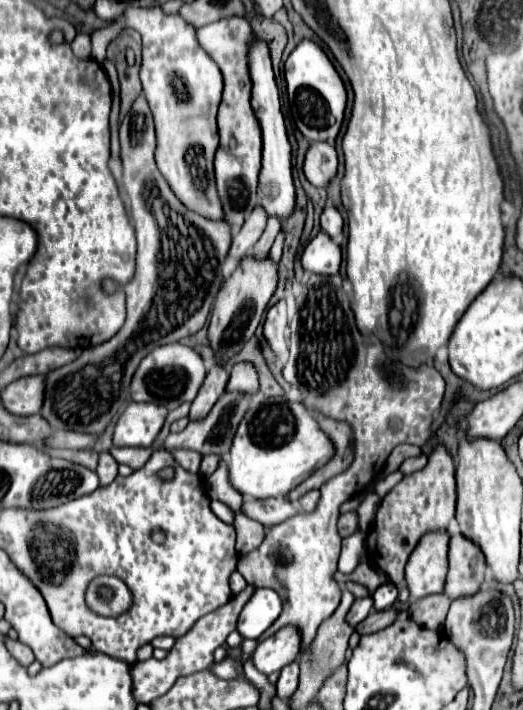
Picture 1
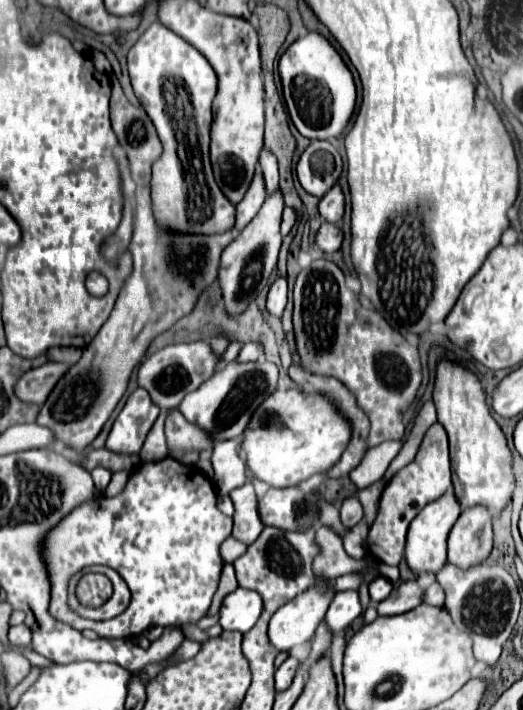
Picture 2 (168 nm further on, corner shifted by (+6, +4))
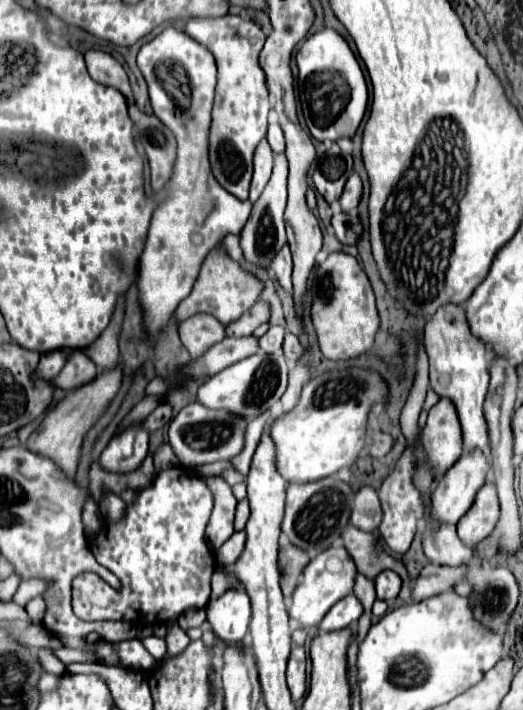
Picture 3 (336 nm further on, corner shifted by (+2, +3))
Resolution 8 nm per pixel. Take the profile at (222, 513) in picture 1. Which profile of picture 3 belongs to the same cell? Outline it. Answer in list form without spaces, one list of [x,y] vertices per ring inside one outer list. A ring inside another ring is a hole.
[[[242,499],[238,501],[238,507],[236,507],[236,519],[234,519],[234,531],[242,531],[246,521],[250,517],[250,509],[248,509],[248,499]]]

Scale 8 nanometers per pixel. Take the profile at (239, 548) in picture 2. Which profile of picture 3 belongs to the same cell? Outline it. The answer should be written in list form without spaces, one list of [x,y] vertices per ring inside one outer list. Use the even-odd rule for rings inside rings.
[[[238,531],[234,533],[218,551],[216,551],[216,557],[220,563],[224,563],[224,567],[232,567],[234,561],[240,557],[242,549],[244,549],[244,541],[246,541],[246,533],[244,531]]]

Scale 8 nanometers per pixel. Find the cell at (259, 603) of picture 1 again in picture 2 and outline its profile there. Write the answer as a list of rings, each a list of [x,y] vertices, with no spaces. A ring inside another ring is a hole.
[[[236,588],[222,602],[220,626],[224,630],[238,630],[244,634],[258,622],[262,608],[264,608],[264,602],[258,592]]]

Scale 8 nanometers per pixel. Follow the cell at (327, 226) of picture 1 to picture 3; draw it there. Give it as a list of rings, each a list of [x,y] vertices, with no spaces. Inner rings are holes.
[[[352,173],[346,181],[346,187],[344,187],[344,193],[340,197],[340,205],[342,205],[342,211],[350,211],[350,209],[356,209],[358,203],[360,203],[360,197],[362,197],[362,179],[358,173]]]

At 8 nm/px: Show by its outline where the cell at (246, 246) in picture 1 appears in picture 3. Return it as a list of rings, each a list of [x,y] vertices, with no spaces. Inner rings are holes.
[[[262,139],[254,151],[254,177],[252,177],[252,185],[250,185],[252,203],[264,191],[264,185],[268,183],[270,173],[272,173],[272,165],[274,165],[274,151],[270,149],[268,139]]]

